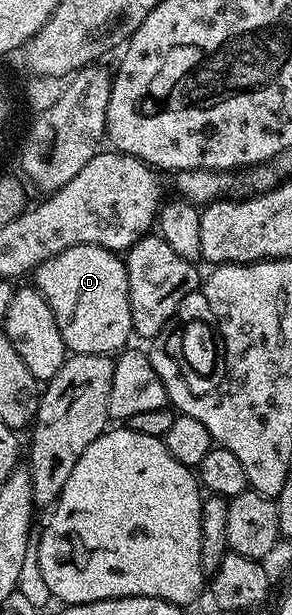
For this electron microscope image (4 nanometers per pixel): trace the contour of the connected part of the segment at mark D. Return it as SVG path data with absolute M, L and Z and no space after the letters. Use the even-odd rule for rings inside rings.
M92 244L70 246L39 264L33 271L32 282L48 302L48 308L52 308L52 316L56 316L56 328L60 328L60 336L70 354L114 356L127 349L129 342L126 341L132 338L134 328L128 296L128 271L125 261L115 251Z

